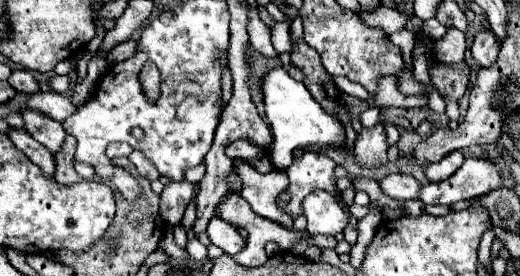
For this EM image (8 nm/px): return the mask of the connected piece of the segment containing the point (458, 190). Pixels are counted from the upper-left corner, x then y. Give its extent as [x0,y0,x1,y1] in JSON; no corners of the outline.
[419,158,501,204]

